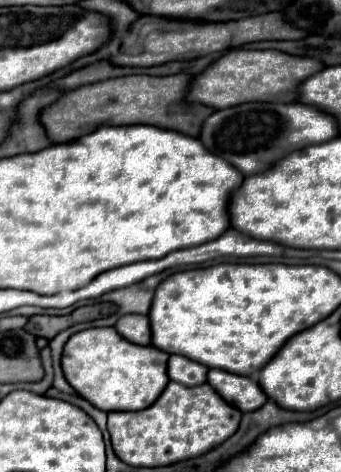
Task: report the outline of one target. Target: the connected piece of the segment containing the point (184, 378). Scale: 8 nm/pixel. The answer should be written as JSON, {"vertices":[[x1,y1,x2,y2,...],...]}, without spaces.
{"vertices":[[170,355,168,359,168,377,186,387,206,383,206,373,208,367,202,367,200,363,194,363,192,359,186,359,182,355]]}

